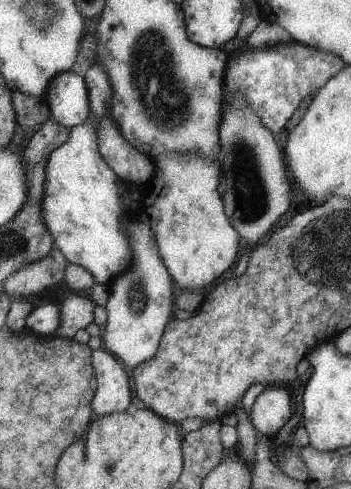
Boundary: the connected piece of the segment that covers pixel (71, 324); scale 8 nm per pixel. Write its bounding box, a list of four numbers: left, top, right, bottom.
[51,294,94,339]

